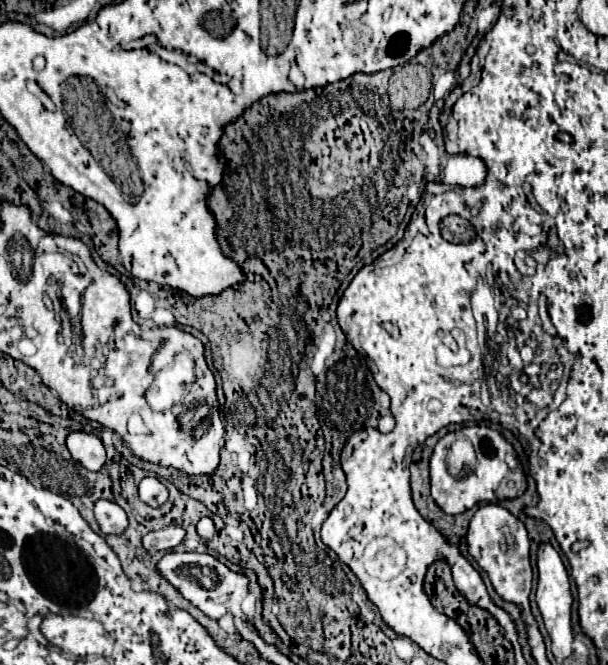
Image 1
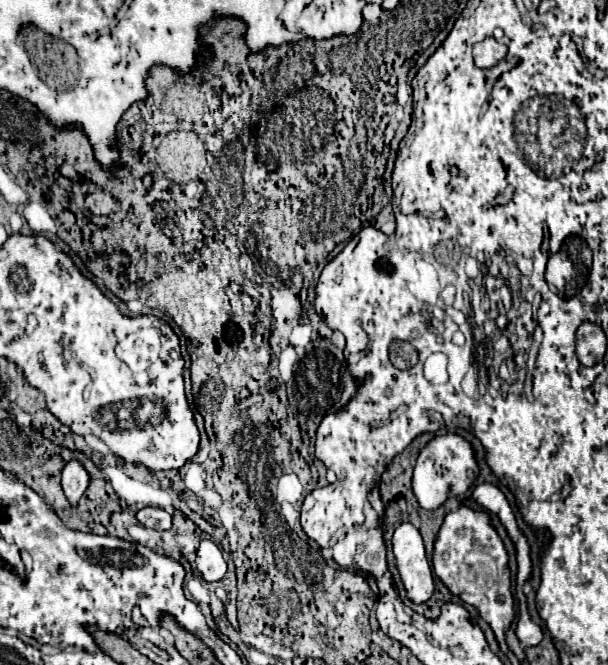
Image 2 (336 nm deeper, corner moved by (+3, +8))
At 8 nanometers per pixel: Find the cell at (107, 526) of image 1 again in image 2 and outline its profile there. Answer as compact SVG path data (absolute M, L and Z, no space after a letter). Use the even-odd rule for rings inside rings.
M70 460L62 470L62 488L72 508L76 507L80 496L88 488L88 472L76 460Z

